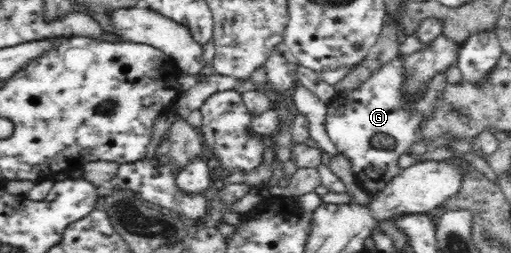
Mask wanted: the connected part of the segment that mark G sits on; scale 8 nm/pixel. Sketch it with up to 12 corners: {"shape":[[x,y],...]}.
{"shape":[[403,58],[327,108],[327,134],[369,198],[401,174],[448,83],[403,91]]}

